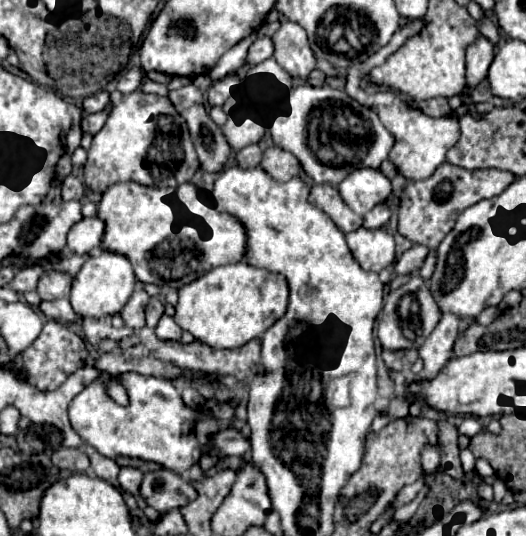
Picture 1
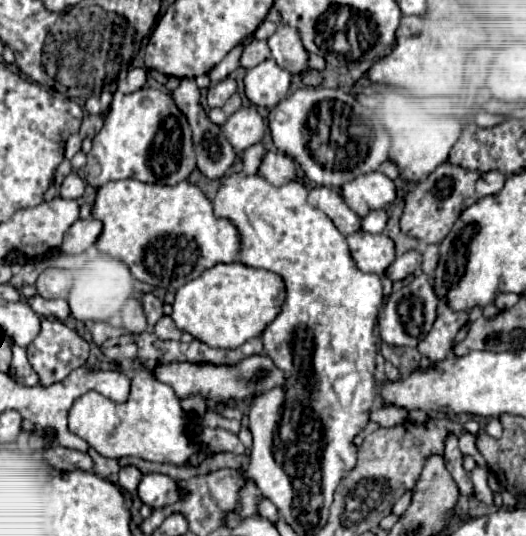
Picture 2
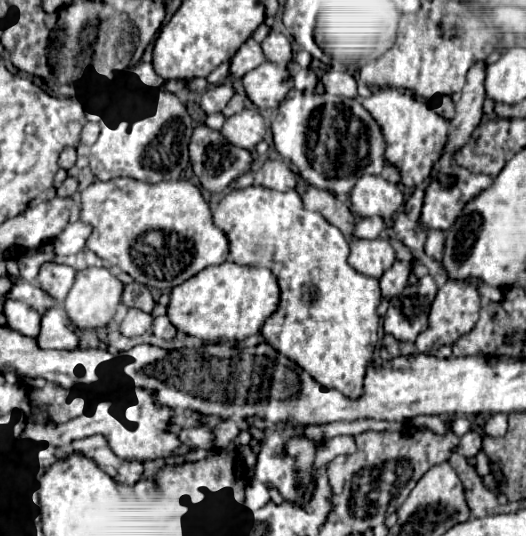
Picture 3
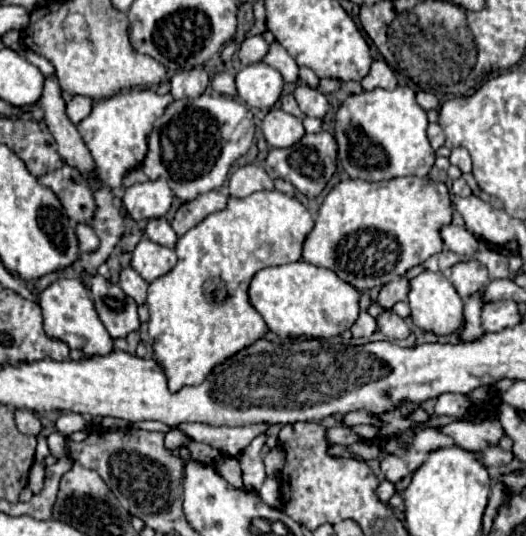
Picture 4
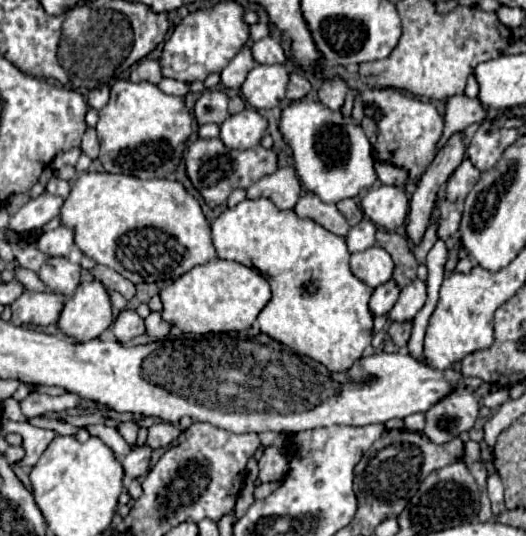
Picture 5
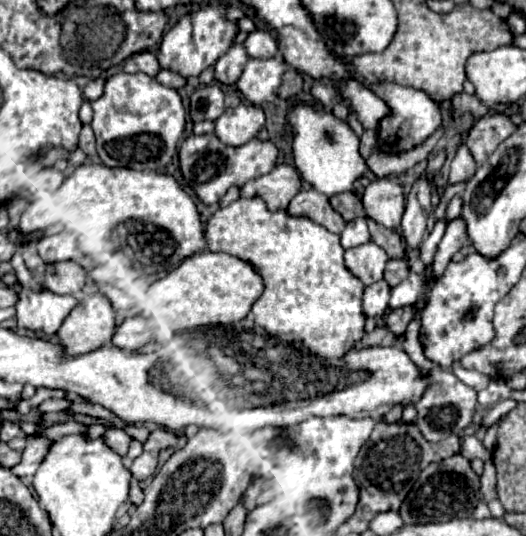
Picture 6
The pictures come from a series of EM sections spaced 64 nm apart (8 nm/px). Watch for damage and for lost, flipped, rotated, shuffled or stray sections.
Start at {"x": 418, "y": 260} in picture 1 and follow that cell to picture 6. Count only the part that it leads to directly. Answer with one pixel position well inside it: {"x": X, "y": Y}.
{"x": 376, "y": 300}

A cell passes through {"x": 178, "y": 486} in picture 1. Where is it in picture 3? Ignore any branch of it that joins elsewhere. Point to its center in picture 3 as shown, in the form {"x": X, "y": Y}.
{"x": 145, "y": 490}

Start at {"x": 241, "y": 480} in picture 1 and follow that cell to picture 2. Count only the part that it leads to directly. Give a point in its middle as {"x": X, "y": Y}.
{"x": 251, "y": 494}

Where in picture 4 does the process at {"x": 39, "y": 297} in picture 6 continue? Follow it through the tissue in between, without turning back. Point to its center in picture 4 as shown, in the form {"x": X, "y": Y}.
{"x": 495, "y": 316}

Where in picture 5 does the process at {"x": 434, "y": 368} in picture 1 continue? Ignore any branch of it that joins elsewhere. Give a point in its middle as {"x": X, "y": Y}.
{"x": 462, "y": 324}

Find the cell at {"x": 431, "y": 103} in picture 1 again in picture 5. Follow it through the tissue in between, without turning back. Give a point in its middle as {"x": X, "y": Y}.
{"x": 461, "y": 111}

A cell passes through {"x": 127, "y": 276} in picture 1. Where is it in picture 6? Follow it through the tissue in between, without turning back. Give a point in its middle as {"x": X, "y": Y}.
{"x": 90, "y": 326}

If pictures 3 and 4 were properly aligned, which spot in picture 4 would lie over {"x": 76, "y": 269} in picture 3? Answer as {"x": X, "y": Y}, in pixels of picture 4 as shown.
{"x": 449, "y": 269}

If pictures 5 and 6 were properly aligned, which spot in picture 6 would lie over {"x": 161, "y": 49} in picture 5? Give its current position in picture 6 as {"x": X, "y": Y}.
{"x": 157, "y": 43}

